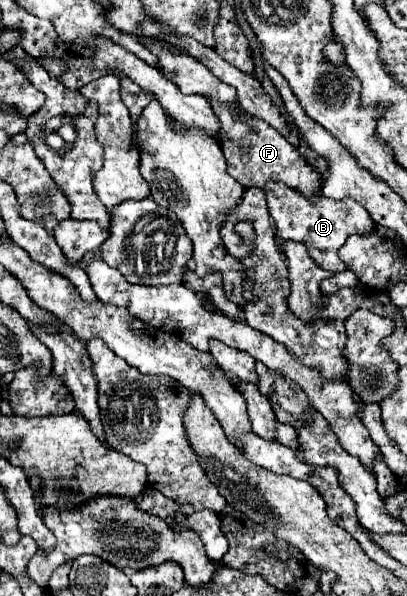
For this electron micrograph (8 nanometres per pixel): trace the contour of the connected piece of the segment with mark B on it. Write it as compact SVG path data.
M280 181L266 183L262 187L262 191L266 193L268 209L274 219L276 237L282 241L304 243L308 249L308 255L322 269L326 269L330 273L346 271L344 263L338 259L338 249L346 243L346 239L354 233L362 235L362 233L370 233L374 229L374 223L372 223L368 211L364 211L364 207L358 207L358 203L354 199L334 201L328 197L320 197L320 199L316 199L316 205L312 205L308 199L304 199L304 195L300 195L298 191L292 191L286 183L280 183Z

